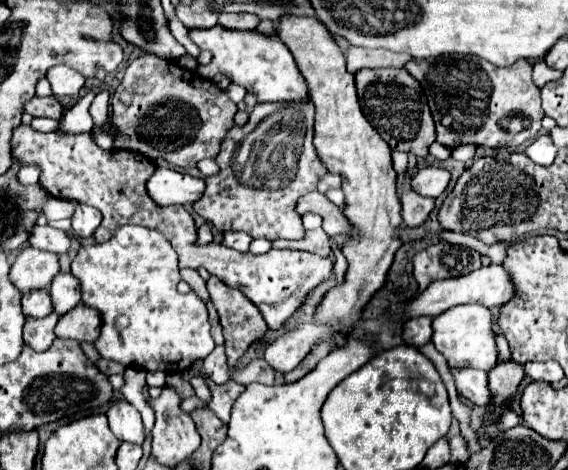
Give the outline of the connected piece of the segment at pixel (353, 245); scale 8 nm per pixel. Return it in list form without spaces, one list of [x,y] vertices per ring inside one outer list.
[[[286,16],[280,18],[276,32],[294,54],[298,70],[308,84],[310,98],[316,106],[314,146],[328,172],[342,176],[342,192],[346,196],[342,212],[354,226],[352,240],[342,248],[348,260],[346,280],[342,286],[332,288],[326,294],[314,316],[318,324],[342,330],[340,324],[350,328],[360,318],[364,304],[384,284],[392,258],[402,246],[398,238],[402,216],[400,200],[396,196],[396,172],[390,158],[392,150],[362,114],[354,76],[346,72],[346,58],[328,34],[326,26],[318,18]]]

